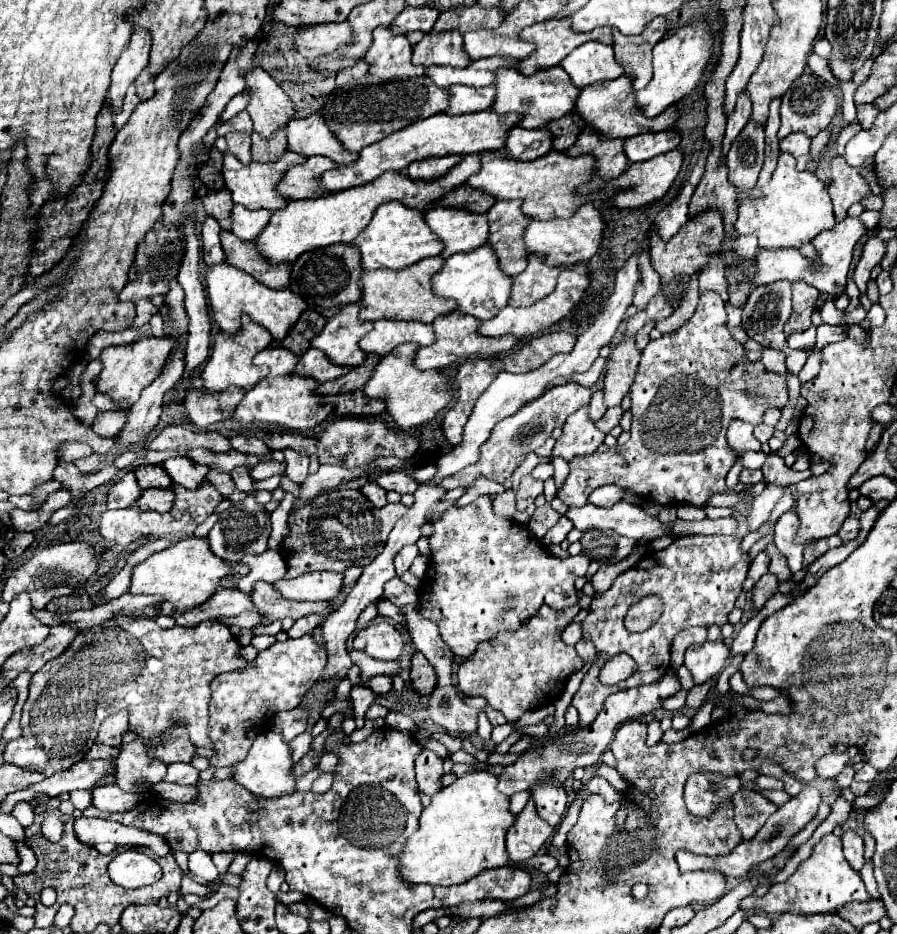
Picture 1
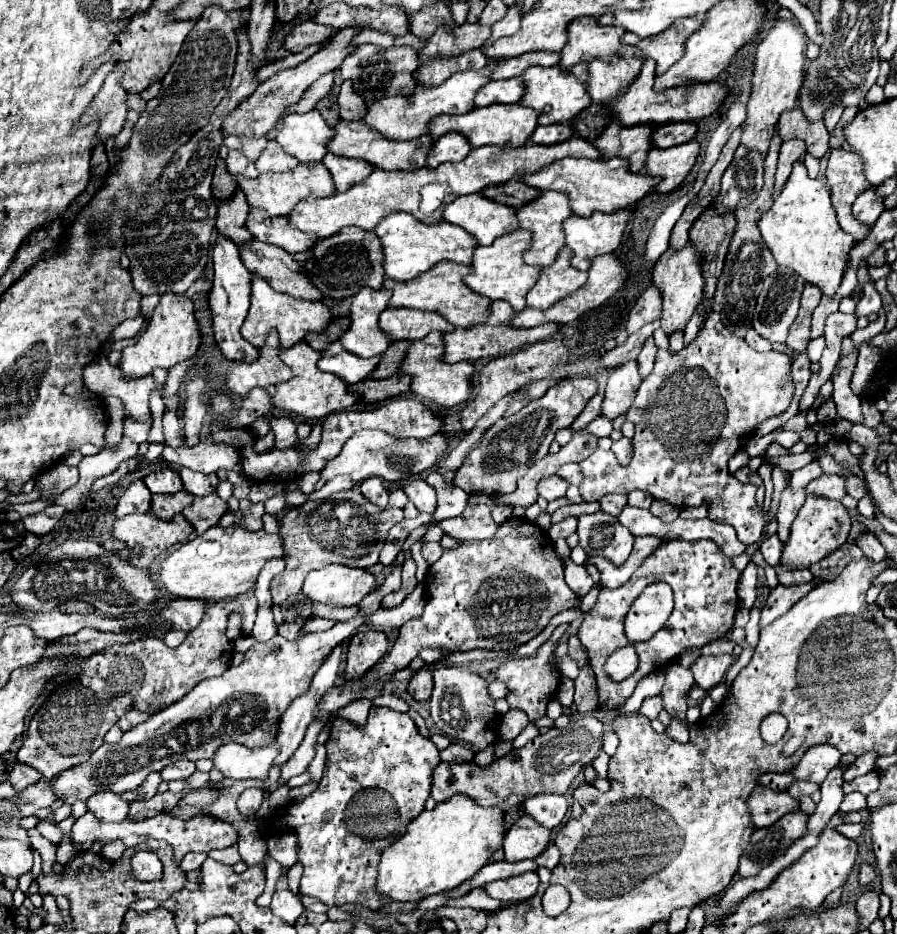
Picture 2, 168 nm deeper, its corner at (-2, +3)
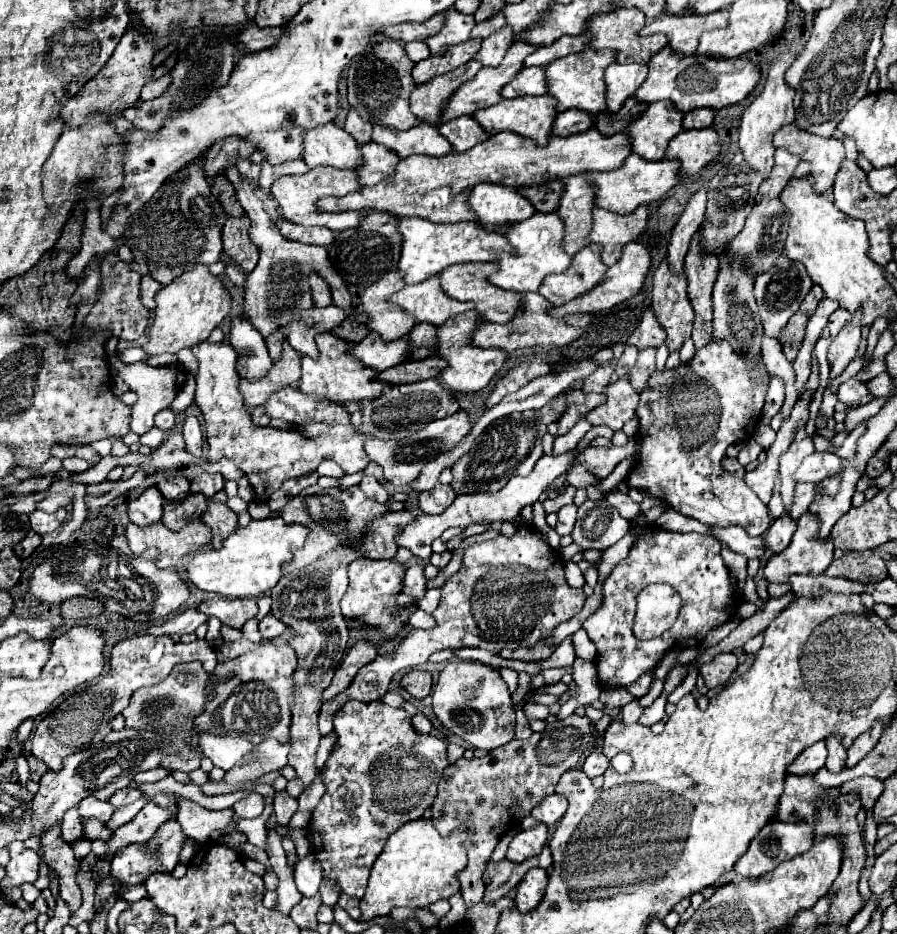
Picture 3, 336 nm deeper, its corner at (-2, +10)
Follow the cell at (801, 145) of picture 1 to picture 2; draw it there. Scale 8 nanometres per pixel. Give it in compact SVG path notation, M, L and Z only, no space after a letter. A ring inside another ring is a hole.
M791 139L791 141L785 141L785 143L781 145L777 175L775 175L775 197L777 197L777 193L781 191L783 183L787 181L787 177L789 177L789 173L791 173L791 165L793 165L795 161L801 161L803 157L805 157L805 145L803 145L803 141Z

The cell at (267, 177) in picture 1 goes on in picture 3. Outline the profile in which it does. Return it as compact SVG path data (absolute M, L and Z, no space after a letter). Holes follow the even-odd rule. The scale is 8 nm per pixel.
M319 166L313 168L311 172L303 174L303 176L283 176L279 180L273 182L271 186L271 194L279 204L279 212L283 214L285 220L297 222L301 226L327 226L333 232L343 232L349 228L359 226L361 218L367 216L371 210L359 210L359 212L323 212L317 208L317 200L323 196L345 196L347 192L355 192L359 190L361 184L357 180L355 170L337 170L331 166Z

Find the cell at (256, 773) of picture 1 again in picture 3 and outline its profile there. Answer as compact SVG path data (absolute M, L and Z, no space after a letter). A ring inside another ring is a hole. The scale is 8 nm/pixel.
M211 732L199 734L201 752L225 772L231 770L241 758L253 752L253 744L245 738L229 738L229 736L215 736Z

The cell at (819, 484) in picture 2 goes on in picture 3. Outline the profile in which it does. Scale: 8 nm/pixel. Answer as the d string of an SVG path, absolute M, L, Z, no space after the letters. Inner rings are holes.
M797 484L797 486L795 486L793 504L785 510L787 516L791 516L793 520L797 520L801 514L805 514L807 508L809 508L809 504L811 504L813 498L815 498L815 492L817 492L817 486L815 486L815 484Z

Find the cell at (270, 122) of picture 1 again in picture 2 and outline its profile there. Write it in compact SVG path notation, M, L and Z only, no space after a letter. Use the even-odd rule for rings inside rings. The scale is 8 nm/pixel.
M315 109L307 113L289 113L283 119L283 127L275 131L275 141L301 163L321 161L327 153L327 137L331 137L331 127Z

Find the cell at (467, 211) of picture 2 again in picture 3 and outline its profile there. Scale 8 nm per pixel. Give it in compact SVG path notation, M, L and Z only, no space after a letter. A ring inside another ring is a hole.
M477 184L469 196L471 208L477 212L485 230L493 230L499 224L521 222L531 218L537 210L517 188L501 184Z

